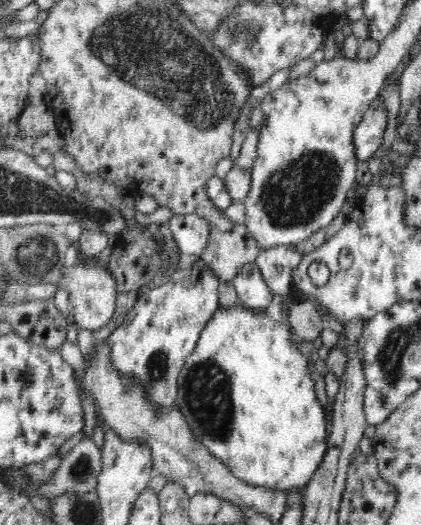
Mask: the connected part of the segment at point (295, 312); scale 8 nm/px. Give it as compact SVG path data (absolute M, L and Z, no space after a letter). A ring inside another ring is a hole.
M307 299L294 302L288 312L288 325L296 340L313 342L321 336L325 327L318 308L311 305Z

